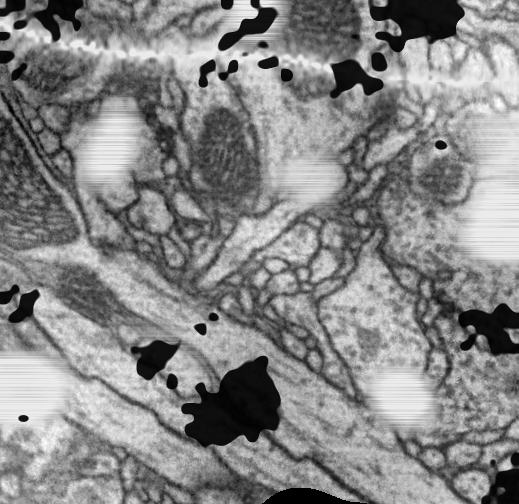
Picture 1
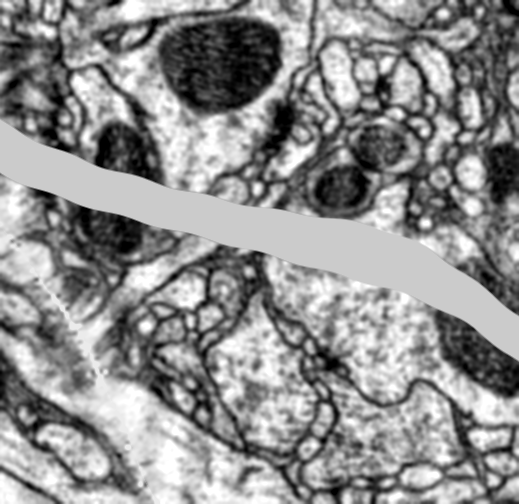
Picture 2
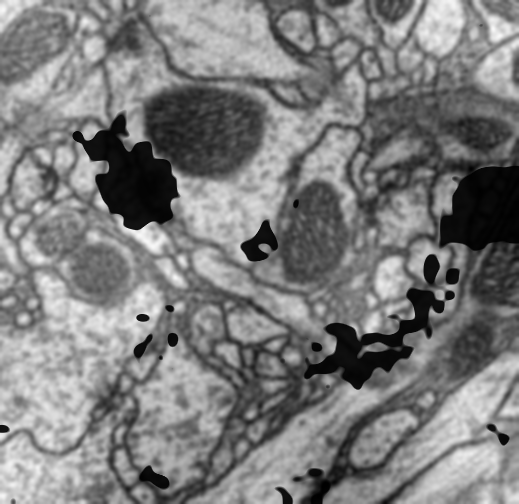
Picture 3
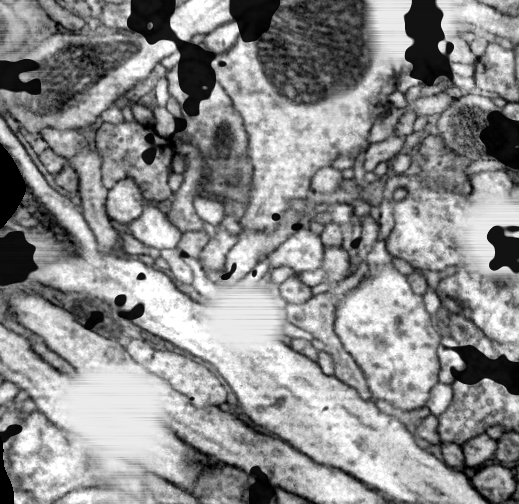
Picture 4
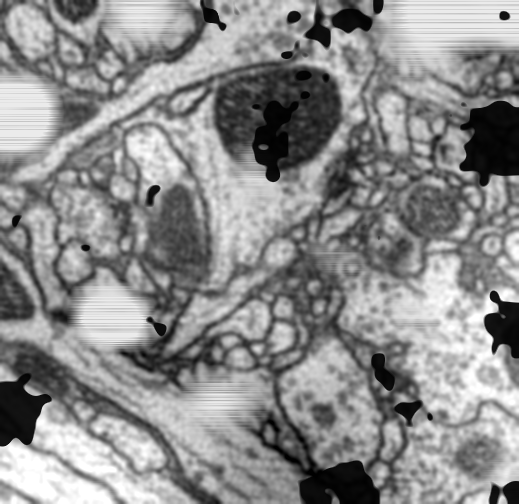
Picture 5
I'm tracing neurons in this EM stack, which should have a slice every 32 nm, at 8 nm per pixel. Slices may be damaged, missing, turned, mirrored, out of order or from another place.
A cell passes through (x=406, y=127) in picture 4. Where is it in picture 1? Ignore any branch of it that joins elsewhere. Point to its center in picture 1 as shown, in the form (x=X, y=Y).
(x=405, y=119)

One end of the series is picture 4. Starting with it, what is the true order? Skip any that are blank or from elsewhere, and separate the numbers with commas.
4, 5, 1, 2, 3

